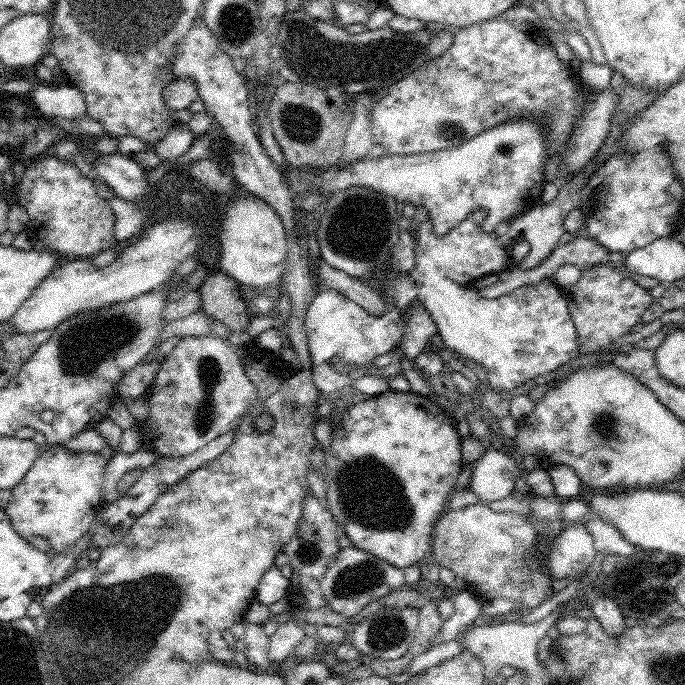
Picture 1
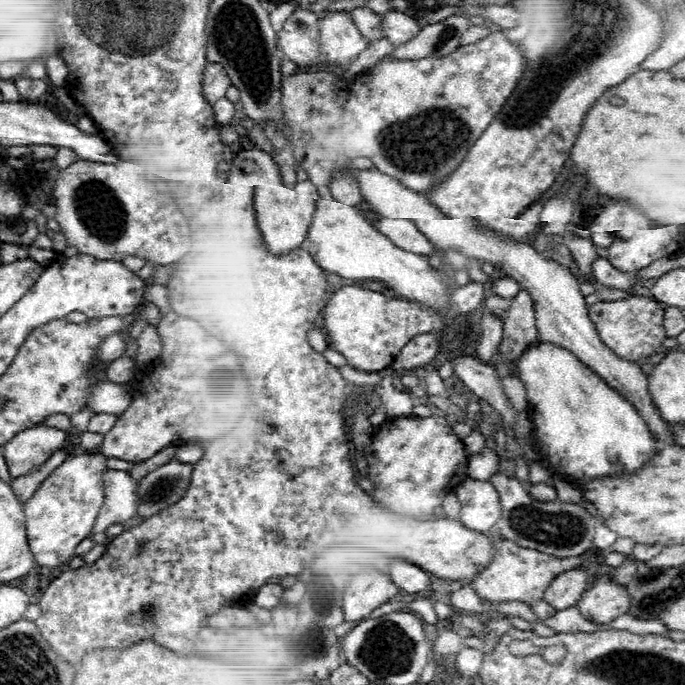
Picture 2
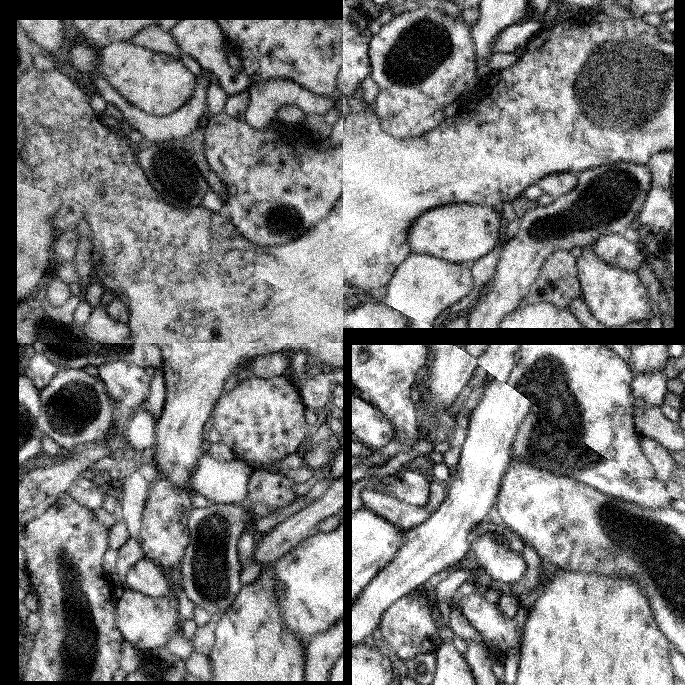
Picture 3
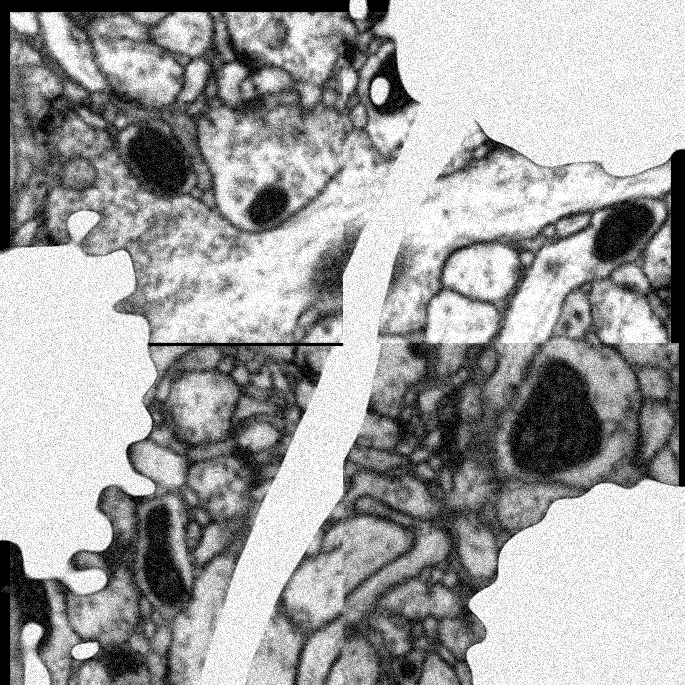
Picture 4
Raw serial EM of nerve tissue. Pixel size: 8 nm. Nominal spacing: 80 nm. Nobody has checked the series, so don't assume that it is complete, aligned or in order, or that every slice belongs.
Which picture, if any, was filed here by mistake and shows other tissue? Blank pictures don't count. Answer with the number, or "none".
none

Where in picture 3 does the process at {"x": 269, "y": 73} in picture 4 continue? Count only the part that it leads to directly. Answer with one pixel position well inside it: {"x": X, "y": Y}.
{"x": 266, "y": 97}

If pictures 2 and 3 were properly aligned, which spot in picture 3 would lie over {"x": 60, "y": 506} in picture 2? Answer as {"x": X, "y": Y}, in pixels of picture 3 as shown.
{"x": 152, "y": 76}

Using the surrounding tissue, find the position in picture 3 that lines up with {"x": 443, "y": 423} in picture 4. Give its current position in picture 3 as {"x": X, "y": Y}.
{"x": 445, "y": 421}

